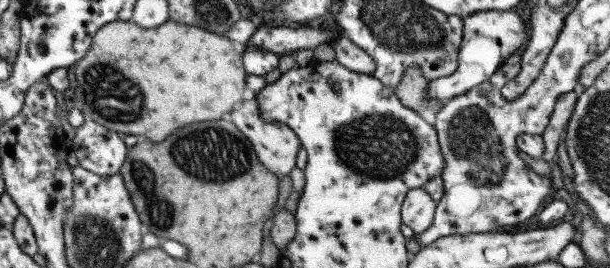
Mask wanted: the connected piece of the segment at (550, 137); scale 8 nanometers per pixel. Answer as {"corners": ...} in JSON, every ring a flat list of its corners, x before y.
{"corners":[[576,90,563,93,558,97,554,112,550,116,546,129,543,131,542,137,545,143,545,150,541,159,544,159,548,163,552,163,552,161,557,161,558,159,557,147,560,143,560,137,564,136,567,123,572,118,577,97]]}

